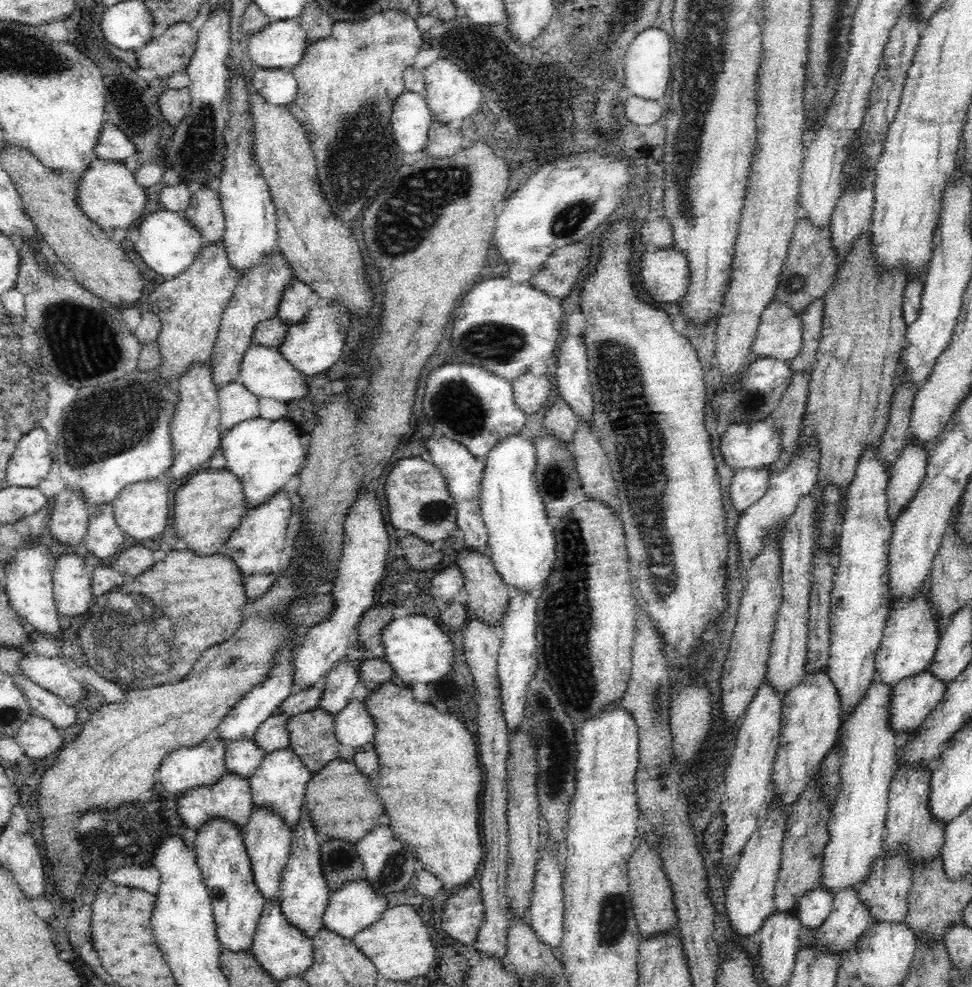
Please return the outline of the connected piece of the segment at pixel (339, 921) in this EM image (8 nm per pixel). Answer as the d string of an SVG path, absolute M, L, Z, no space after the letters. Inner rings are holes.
M366 876L342 883L336 891L332 891L327 909L323 914L323 926L335 930L336 934L342 934L344 938L353 938L357 932L364 930L364 927L370 926L372 922L383 917L384 911L388 908L387 896L388 894L377 890Z

